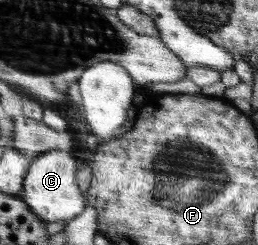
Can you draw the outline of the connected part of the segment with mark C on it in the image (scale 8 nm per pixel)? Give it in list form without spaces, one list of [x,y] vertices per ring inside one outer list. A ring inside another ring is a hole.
[[[53,149],[42,153],[32,160],[20,198],[28,205],[31,213],[47,223],[73,220],[87,206],[87,202],[83,199],[86,195],[75,183],[75,173],[77,173],[75,159],[69,152]]]

